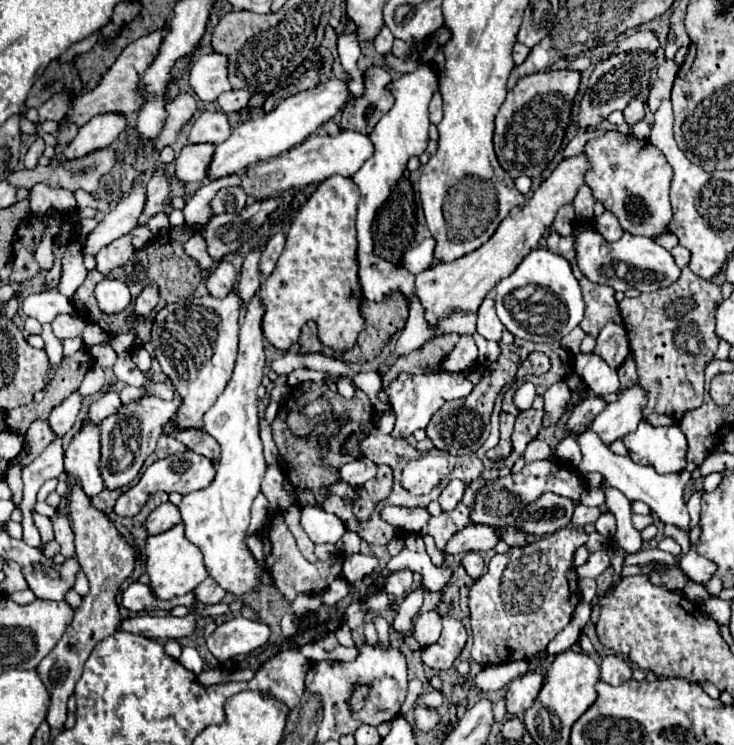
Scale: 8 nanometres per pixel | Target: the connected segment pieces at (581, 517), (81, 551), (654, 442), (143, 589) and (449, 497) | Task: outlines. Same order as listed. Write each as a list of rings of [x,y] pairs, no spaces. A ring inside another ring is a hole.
[[[577,505],[575,513],[573,513],[573,525],[575,527],[583,527],[587,523],[595,523],[599,519],[601,511],[599,507],[587,507],[587,505]]]
[[[71,485],[69,495],[69,517],[73,521],[75,531],[75,555],[81,563],[91,591],[87,597],[83,597],[81,607],[75,611],[75,617],[55,649],[39,663],[37,671],[51,691],[51,707],[47,713],[47,723],[53,729],[63,729],[67,719],[67,699],[73,695],[73,687],[79,681],[83,673],[83,665],[87,657],[91,655],[91,649],[103,641],[103,637],[109,637],[119,627],[119,607],[115,603],[115,595],[119,585],[131,575],[135,565],[135,553],[127,545],[127,541],[119,535],[119,531],[113,527],[113,523],[95,507],[91,507],[89,497],[83,493],[81,487]]]
[[[641,421],[637,431],[623,437],[629,457],[639,465],[649,465],[657,473],[681,473],[685,469],[687,439],[679,425],[655,427]]]
[[[131,583],[125,591],[123,591],[123,607],[127,607],[129,611],[133,613],[139,613],[139,611],[155,611],[155,609],[173,609],[175,605],[185,605],[185,607],[191,607],[195,603],[195,595],[193,593],[187,593],[183,597],[175,597],[171,601],[161,601],[157,599],[151,589],[147,585],[141,585],[141,583]]]
[[[453,479],[453,481],[443,489],[443,493],[441,493],[441,497],[439,497],[441,509],[443,509],[443,511],[455,509],[457,503],[461,501],[461,497],[463,497],[463,491],[465,491],[465,483],[459,481],[459,479]]]

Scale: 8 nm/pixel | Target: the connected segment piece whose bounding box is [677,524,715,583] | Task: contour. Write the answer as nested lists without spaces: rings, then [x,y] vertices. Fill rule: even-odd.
[[[697,524],[690,532],[689,553],[677,563],[677,565],[683,569],[683,573],[685,573],[691,581],[697,581],[697,583],[707,581],[707,579],[713,577],[713,573],[715,573],[715,565],[695,553],[695,541],[699,540],[700,533],[701,528],[700,525]]]

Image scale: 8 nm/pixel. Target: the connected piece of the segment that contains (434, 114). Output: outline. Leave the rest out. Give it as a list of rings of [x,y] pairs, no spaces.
[[[435,93],[433,101],[429,105],[429,113],[431,113],[431,123],[439,123],[443,119],[443,107],[441,107],[441,95]]]

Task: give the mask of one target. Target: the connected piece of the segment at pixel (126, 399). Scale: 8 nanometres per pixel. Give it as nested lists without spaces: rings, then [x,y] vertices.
[[[123,387],[119,391],[119,397],[123,403],[133,403],[133,401],[139,401],[143,397],[143,391],[137,387]]]

